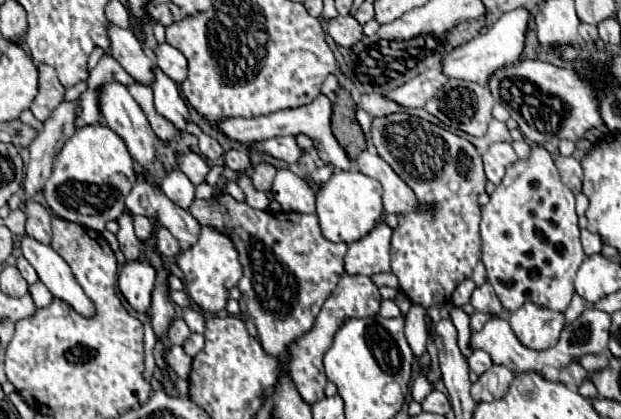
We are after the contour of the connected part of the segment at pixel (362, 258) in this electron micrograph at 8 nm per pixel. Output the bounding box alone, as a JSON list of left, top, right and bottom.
[344,223,392,275]

